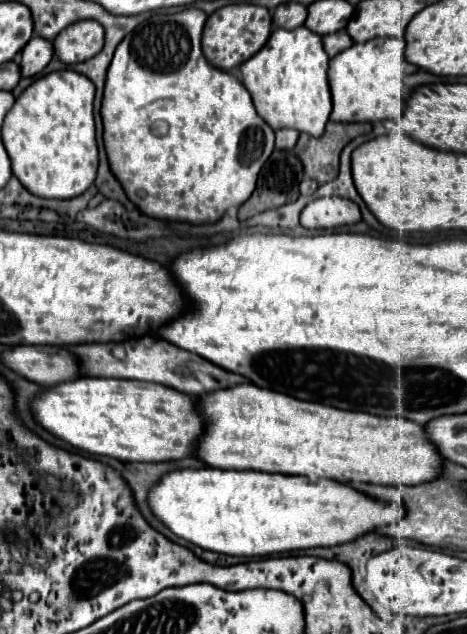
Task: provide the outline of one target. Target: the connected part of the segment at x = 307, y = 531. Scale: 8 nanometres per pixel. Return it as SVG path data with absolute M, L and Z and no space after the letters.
M182 469L164 475L148 495L154 515L170 527L178 537L224 555L260 557L272 553L286 553L312 547L334 547L344 541L354 541L364 533L380 529L380 525L394 525L404 517L400 505L384 505L384 501L372 501L364 493L356 493L350 485L336 483L332 479L310 483L308 477L272 475L262 471L220 471L220 469Z

